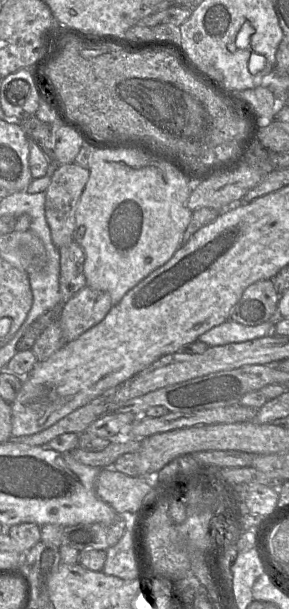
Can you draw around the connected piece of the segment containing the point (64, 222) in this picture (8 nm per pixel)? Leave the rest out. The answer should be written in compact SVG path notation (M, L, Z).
M77 163L59 165L46 190L45 217L54 245L60 248L74 240L76 208L90 170Z

